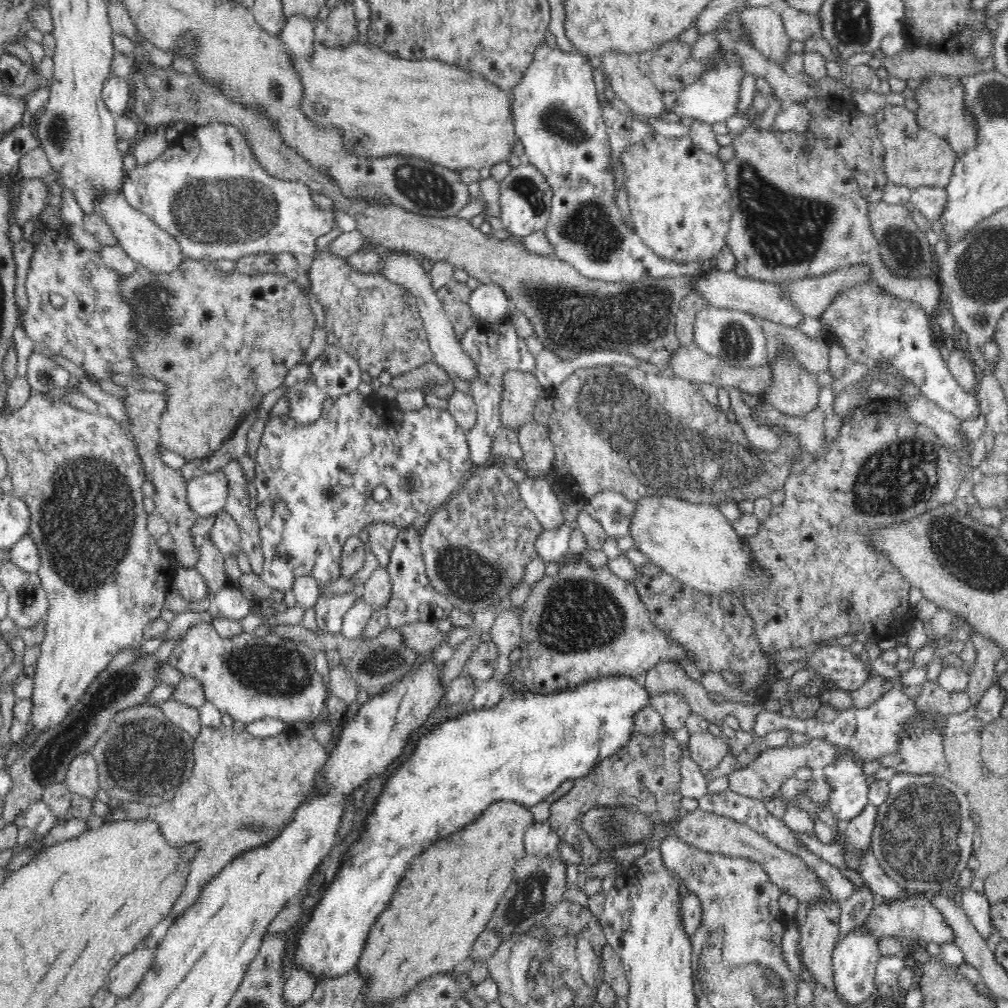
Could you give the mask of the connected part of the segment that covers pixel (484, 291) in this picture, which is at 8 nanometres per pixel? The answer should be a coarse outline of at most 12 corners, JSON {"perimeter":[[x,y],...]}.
{"perimeter":[[496,284],[472,290],[468,305],[478,323],[496,323],[513,309]]}

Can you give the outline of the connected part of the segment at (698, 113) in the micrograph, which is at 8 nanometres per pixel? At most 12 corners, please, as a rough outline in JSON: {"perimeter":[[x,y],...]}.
{"perimeter":[[736,53],[677,93],[670,114],[711,125],[736,114],[746,70]]}

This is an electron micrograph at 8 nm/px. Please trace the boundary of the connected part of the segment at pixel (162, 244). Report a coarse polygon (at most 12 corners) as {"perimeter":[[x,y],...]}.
{"perimeter":[[122,190],[96,213],[130,259],[168,275],[183,264],[179,242],[130,206]]}

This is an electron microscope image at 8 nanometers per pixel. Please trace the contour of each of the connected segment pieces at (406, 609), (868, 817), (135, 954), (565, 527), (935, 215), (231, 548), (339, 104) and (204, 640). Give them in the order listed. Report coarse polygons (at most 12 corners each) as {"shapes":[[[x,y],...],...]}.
{"shapes":[[[419,525],[399,532],[389,601],[360,636],[447,620],[453,605],[426,574]],[[869,802],[843,824],[841,850],[850,871],[861,870],[870,849],[877,809]],[[142,945],[125,954],[106,984],[118,999],[142,982],[155,954]],[[569,523],[543,530],[534,552],[545,564],[558,562],[568,550]],[[919,186],[910,200],[916,211],[942,232],[946,189]],[[225,510],[207,536],[227,559],[241,552],[240,528]],[[359,40],[290,61],[355,157],[507,162],[510,92]],[[188,627],[167,664],[235,722],[317,721],[314,650]]]}

